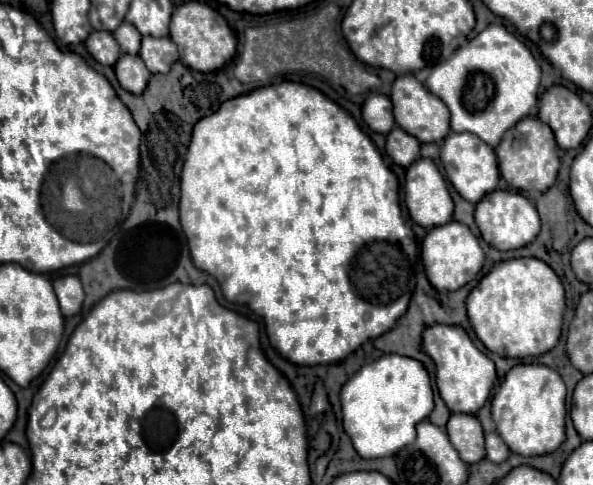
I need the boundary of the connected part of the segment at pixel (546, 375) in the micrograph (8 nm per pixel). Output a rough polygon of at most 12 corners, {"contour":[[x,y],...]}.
{"contour":[[540,363],[512,367],[492,397],[510,451],[566,439],[566,385]]}

